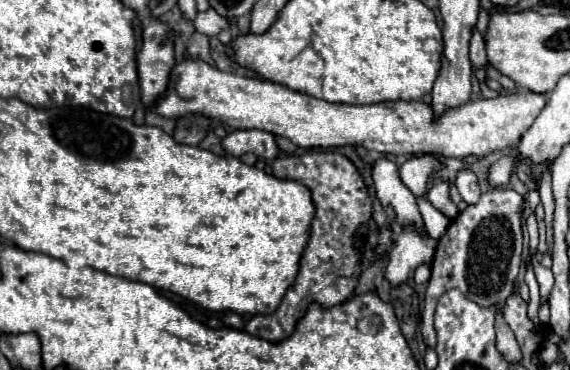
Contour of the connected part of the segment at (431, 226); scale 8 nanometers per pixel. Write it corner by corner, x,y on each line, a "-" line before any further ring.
424,196
417,198
417,205
421,213
421,217
423,217
425,229
429,231
429,235
431,235
431,237
439,239
439,237
447,231
447,227
449,227
449,221
451,221
451,219
449,219
447,215
443,215
440,211
435,210

